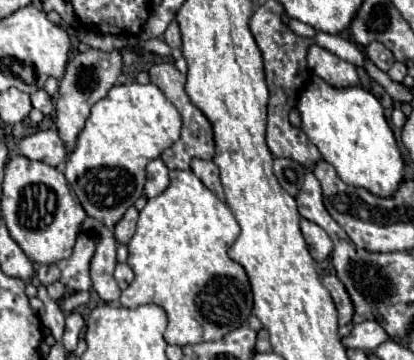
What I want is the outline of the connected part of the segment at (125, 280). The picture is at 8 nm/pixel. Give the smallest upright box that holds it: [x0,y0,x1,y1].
[115,264,133,290]

